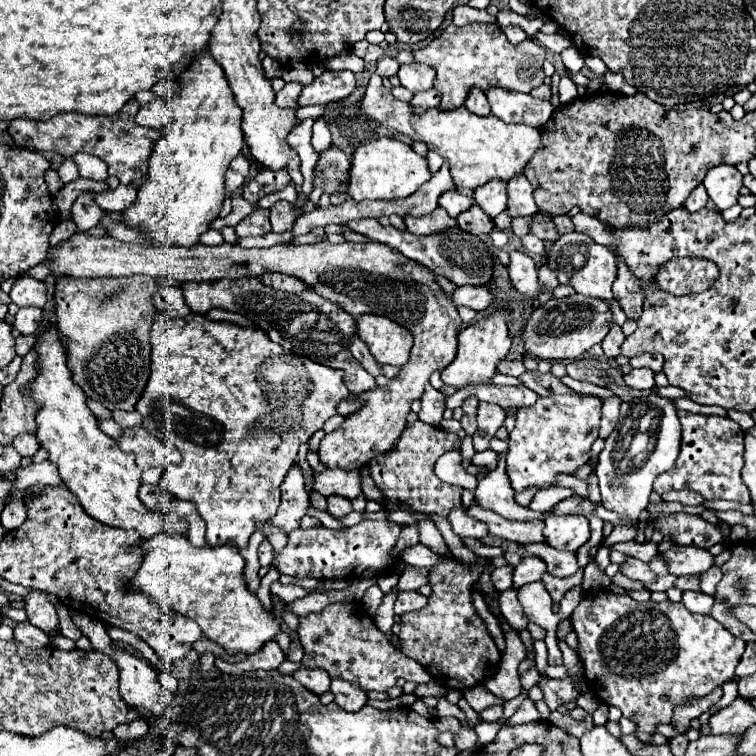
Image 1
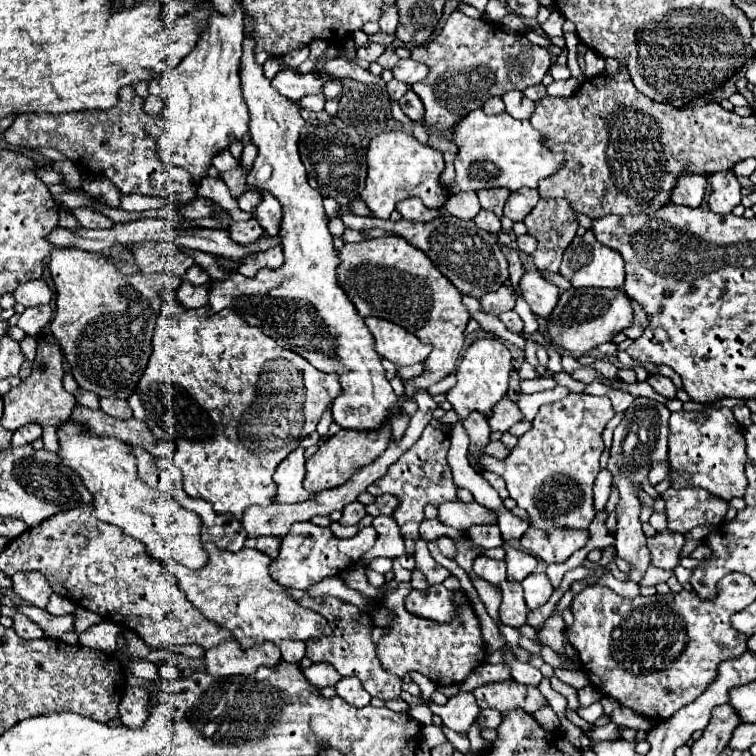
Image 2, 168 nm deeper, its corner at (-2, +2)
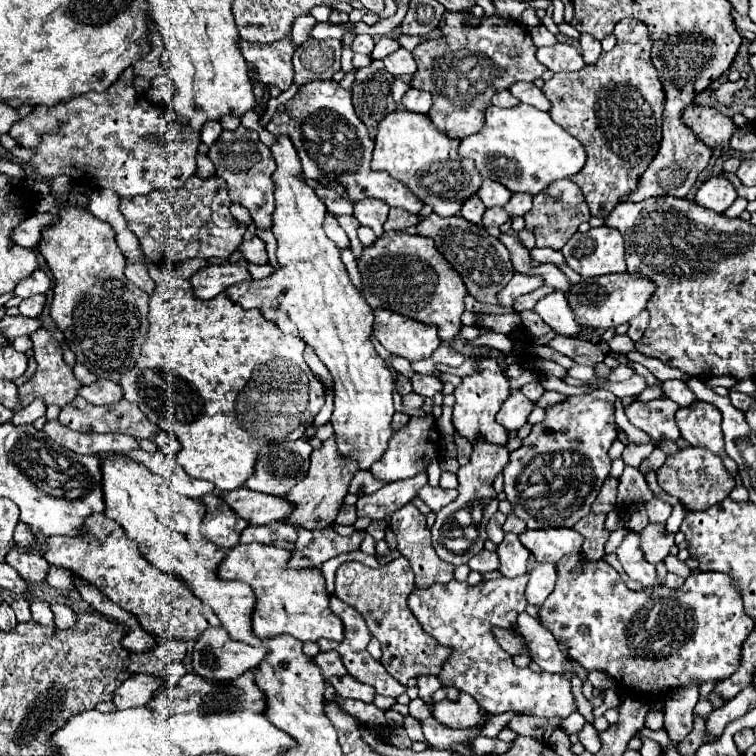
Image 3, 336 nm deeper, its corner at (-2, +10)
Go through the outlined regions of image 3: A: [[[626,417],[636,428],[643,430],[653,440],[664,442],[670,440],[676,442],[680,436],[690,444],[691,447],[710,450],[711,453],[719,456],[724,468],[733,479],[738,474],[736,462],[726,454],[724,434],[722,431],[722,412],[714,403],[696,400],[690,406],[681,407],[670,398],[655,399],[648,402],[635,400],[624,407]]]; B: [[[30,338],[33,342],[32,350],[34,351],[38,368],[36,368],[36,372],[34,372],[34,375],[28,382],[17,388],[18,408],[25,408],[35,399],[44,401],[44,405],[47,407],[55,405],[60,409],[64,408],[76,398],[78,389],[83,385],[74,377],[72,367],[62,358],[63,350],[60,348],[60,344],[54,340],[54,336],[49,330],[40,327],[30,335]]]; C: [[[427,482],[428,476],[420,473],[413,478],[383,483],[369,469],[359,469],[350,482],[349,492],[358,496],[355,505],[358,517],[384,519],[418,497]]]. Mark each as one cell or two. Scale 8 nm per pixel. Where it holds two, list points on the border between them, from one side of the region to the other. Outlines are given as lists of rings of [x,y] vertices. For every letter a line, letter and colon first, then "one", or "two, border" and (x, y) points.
A: two, border (680, 406), (674, 414), (674, 420), (676, 428), (681, 435)
B: one
C: two, border (383, 483), (372, 493), (358, 497)

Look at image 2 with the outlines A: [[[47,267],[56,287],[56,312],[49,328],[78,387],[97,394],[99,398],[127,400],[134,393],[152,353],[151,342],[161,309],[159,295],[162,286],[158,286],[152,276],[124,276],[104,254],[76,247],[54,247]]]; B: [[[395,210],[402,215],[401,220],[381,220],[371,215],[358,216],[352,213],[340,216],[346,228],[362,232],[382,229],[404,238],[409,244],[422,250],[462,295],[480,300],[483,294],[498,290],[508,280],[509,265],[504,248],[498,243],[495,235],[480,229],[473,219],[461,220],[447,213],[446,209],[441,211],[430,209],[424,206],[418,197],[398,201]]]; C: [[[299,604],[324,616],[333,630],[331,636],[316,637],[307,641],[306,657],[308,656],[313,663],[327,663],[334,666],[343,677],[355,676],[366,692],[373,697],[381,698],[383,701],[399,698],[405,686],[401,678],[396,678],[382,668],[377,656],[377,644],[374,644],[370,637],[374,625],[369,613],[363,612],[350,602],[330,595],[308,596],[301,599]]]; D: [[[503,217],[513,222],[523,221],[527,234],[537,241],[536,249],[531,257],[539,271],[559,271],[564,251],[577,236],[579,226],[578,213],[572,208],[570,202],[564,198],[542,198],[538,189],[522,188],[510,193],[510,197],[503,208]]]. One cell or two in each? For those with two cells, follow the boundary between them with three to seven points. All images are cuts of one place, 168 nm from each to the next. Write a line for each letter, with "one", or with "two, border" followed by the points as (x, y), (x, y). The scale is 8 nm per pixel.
A: one
B: two, border (441, 211), (438, 215), (426, 221), (402, 218)
C: one
D: two, border (540, 196), (523, 218), (523, 221)

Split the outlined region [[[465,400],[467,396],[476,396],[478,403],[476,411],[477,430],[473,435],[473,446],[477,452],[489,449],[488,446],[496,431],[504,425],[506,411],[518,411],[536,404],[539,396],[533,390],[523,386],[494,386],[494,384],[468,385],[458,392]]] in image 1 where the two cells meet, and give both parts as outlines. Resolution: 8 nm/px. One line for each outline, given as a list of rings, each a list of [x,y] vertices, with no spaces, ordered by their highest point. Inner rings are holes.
[[[492,383],[468,385],[468,388],[461,388],[458,394],[462,400],[467,396],[476,396],[477,400],[497,404],[504,411],[518,411],[519,408],[533,406],[539,398],[522,383],[517,386],[494,386]]]
[[[479,402],[476,411],[477,430],[473,435],[473,446],[477,452],[489,449],[488,446],[496,431],[504,425],[507,412],[497,404]]]

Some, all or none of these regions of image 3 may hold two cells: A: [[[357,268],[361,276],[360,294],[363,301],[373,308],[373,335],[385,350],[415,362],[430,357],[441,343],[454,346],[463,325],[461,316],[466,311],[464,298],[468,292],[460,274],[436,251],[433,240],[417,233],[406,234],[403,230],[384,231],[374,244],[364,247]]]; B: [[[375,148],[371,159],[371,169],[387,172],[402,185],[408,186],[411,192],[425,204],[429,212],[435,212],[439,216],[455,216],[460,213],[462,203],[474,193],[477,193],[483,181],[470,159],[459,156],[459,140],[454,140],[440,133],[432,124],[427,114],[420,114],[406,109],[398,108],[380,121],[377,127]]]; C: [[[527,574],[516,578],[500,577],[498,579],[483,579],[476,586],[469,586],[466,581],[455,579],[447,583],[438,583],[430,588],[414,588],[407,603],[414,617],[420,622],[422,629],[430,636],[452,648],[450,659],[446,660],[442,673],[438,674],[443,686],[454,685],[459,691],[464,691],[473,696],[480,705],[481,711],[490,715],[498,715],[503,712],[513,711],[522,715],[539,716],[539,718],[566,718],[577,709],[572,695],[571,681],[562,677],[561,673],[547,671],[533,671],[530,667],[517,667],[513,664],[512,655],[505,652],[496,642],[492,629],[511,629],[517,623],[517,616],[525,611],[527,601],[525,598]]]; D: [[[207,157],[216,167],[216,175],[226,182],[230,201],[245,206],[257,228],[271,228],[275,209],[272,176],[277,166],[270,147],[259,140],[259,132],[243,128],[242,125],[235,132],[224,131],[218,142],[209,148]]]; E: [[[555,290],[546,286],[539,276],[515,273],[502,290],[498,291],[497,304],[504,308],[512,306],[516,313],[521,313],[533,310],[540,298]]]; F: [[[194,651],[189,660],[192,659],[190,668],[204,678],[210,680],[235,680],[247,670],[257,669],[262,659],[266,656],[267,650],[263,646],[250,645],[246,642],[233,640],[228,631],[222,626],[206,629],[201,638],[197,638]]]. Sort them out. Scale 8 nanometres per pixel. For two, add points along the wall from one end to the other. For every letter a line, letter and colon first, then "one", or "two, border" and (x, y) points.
A: two, border (373, 309), (384, 307), (417, 321), (430, 323), (436, 328), (441, 342)
B: one
C: one
D: one
E: two, border (543, 285), (531, 292), (520, 295), (511, 304), (512, 306)
F: one

